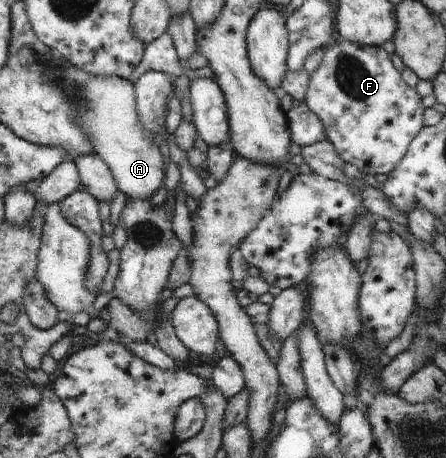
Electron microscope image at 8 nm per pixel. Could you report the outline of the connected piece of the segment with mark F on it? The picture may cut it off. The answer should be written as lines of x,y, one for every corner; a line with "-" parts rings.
334,31
333,43
330,47
325,49
324,56
319,67
309,77
310,83
308,91
306,91
305,104
310,106
310,109
320,117
320,121
326,126
326,135
328,135
329,142
336,148
338,155
344,159
344,162
355,165
359,171
366,178
370,178
372,175
388,175
394,168
400,163
402,156
408,151
408,144
414,139
418,131
422,129
424,123
420,123
420,117
422,117
422,105
420,105
420,97
416,95
415,89
411,87
402,77
398,70
392,67
390,63
389,54
381,46
372,45
360,45
356,41
348,41
344,39
338,31

